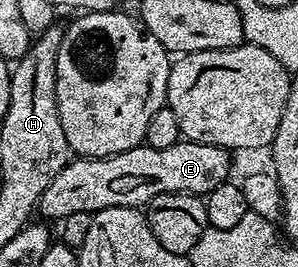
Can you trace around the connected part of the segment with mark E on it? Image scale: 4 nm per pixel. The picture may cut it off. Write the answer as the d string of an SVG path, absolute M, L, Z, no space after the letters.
M182 141L171 145L167 149L151 149L144 145L135 149L127 149L118 155L103 157L102 159L70 158L59 173L47 185L47 189L41 195L39 211L46 215L46 220L60 221L71 213L87 211L96 213L112 207L136 207L144 208L157 195L163 193L183 193L184 195L206 196L211 189L215 189L220 183L226 182L229 175L230 152L223 147L216 147L210 143L195 143Z

